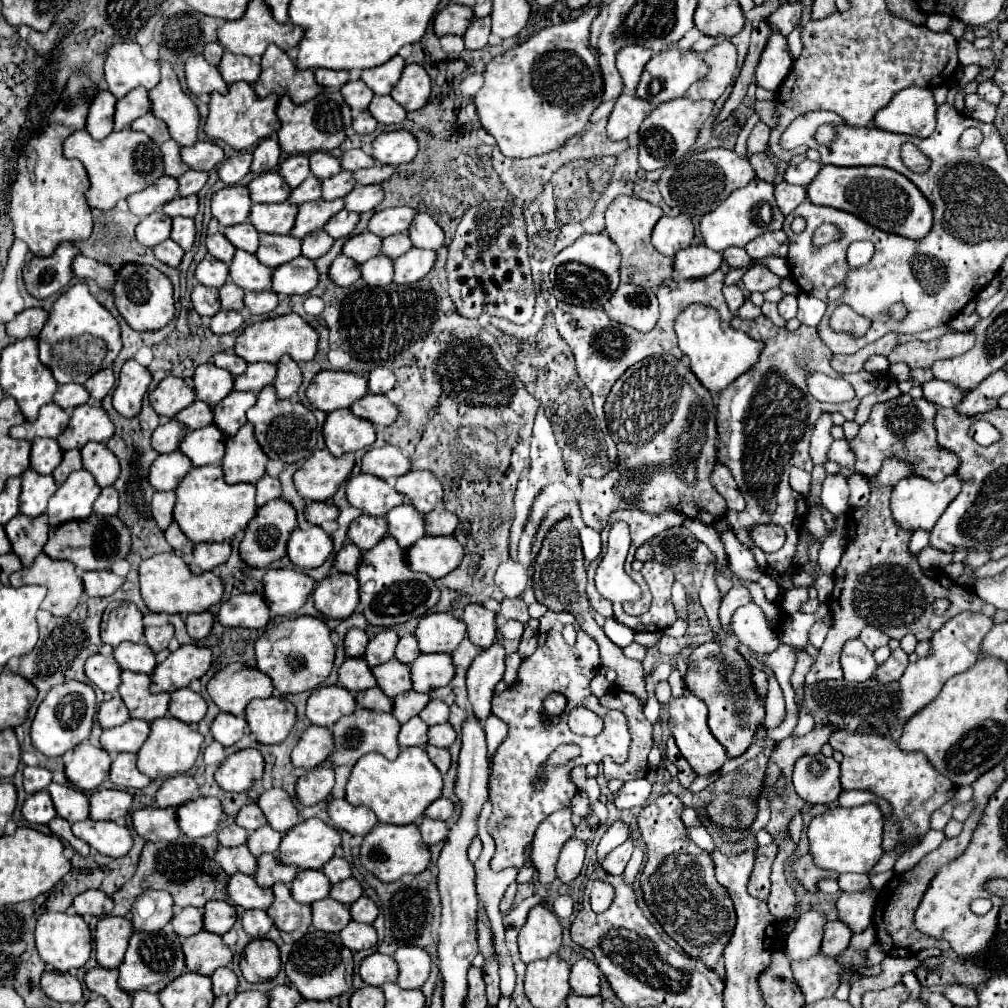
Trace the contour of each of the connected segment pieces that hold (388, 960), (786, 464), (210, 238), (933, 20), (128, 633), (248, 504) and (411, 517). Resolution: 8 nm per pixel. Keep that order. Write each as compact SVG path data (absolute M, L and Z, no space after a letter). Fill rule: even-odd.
M373 952L361 962L361 978L365 984L381 986L385 982L397 982L397 962L393 956Z
M735 316L731 320L731 326L747 332L753 340L761 340L765 348L753 370L725 388L717 400L717 462L725 464L733 472L733 478L747 502L747 508L743 512L727 512L727 520L733 524L735 536L743 544L751 544L749 528L753 528L753 524L771 522L781 524L781 528L785 528L785 534L791 536L791 544L797 544L801 524L807 516L807 504L805 498L789 486L789 470L793 466L805 470L813 468L809 456L809 436L819 414L855 412L859 400L877 388L877 378L869 372L849 374L845 376L845 380L855 388L855 398L843 404L823 404L815 400L805 386L807 370L835 376L829 366L831 352L825 344L821 344L817 328L801 324L797 332L787 332L785 328L777 328L765 316L759 316L755 320L741 320ZM753 506L759 506L757 516L753 516Z
M217 220L209 222L209 230L207 230L207 250L209 254L213 254L217 260L223 260L225 264L231 264L233 256L235 256L235 246L225 238L221 224L217 224Z
M931 14L925 22L927 28L931 28L933 32L949 32L949 26L951 26L951 18L945 16L945 14Z
M113 600L101 620L101 640L105 644L111 644L113 648L121 642L143 642L143 614L133 602L125 600Z
M217 464L195 466L175 488L177 504L173 510L175 522L181 526L185 536L197 542L231 542L239 532L243 534L251 518L257 514L255 486L253 484L225 484L225 474Z
M409 502L395 506L385 518L389 522L389 534L397 540L397 544L403 550L411 548L417 540L421 540L427 534L423 514L417 512Z

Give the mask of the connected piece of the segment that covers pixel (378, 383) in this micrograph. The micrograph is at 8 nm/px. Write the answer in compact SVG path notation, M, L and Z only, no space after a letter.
M375 368L371 374L369 374L369 394L387 394L389 390L395 388L395 374L387 368Z

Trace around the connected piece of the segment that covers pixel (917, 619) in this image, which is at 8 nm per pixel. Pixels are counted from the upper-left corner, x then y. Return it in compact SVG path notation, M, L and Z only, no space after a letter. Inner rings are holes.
M875 486L871 488L869 502L863 508L851 510L847 518L847 548L843 552L841 564L839 564L839 576L828 601L828 607L833 612L835 626L829 630L819 656L815 658L813 666L807 672L805 682L809 686L831 680L831 678L843 678L839 654L845 642L851 638L859 638L861 630L865 626L875 626L881 632L885 632L889 638L901 640L905 634L913 634L917 640L929 640L935 630L939 630L947 620L957 616L959 612L971 610L971 612L983 612L985 616L995 616L995 608L987 602L983 602L971 588L961 588L955 584L949 576L945 576L945 586L929 574L919 568L913 554L907 550L907 542L911 540L909 530L897 528L897 520L893 520L893 514L889 512L889 496L893 486ZM947 598L951 602L951 608L945 616L935 616L931 610L933 600Z

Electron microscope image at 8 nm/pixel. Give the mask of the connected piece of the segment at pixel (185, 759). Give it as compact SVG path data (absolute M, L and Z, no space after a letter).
M163 716L163 718L151 722L151 734L137 754L139 756L137 766L143 774L167 774L165 778L183 774L195 764L201 742L203 742L203 736L197 730L193 730L189 724L183 724L181 720L171 718L171 716L167 716L167 718Z

